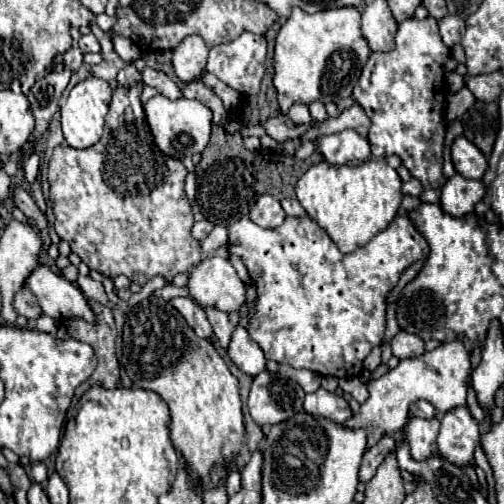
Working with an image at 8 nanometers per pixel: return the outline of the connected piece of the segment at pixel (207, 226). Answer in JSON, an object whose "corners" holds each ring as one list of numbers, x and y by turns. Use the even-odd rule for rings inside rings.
{"corners":[[203,219,203,221,199,221,199,223,193,225,193,237,199,239,199,241,203,241,211,233,211,229,213,229,213,223,207,221,207,219]]}

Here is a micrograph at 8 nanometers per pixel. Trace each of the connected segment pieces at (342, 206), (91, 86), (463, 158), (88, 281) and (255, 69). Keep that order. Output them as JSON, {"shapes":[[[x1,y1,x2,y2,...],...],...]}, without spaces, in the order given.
{"shapes":[[[375,157,361,165,329,165,321,161,297,181,295,193,307,215,313,217,345,253,355,251,375,237,375,233,383,231,397,215,403,199,397,171,389,167,385,159]],[[87,77,71,89,67,101,61,105,61,127,67,145,75,149,87,149,101,139,105,115,109,111,109,101,111,101,111,87,107,81,99,77]],[[457,137,453,141,451,161,457,173,463,173,463,177,471,177,471,179,481,179,489,167,487,157,465,137]],[[79,275,77,285,79,285,79,289,81,289,87,297,91,297,91,299,99,301,101,305,107,305,107,303,109,303,107,293,105,293,105,289,103,289,103,283,99,283,99,281,91,279,89,275]],[[243,33,235,41,217,45,209,53,207,71,213,73,217,79,227,83,231,89,239,91,241,95,257,95,261,89,261,81,265,75,265,57,267,57,267,41,263,35,255,33]]]}

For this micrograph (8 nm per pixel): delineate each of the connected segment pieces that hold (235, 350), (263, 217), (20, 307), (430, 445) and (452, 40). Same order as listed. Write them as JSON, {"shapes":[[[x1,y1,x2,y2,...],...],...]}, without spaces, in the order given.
{"shapes":[[[237,325,231,335,231,343,227,349,227,355,231,361,247,375,257,375,265,369,265,355,259,349,259,345,249,337,247,329]],[[261,195,257,203,249,211,249,219,257,223,259,227,279,227,285,219,285,211,279,203,279,199,271,195]],[[25,287,15,293,15,301,13,301,13,309,17,311,17,315,23,315,27,319,37,319,41,313,39,313,39,305,37,305,37,299,33,297,31,291,27,291]],[[411,417,407,427,405,427,405,435,407,441,411,445,411,455,413,459,421,461,433,455,433,451,437,449,435,441,437,441,437,433,439,433,439,419,421,419,421,417]],[[445,15,441,21,439,21,439,31,441,31,441,37,443,37,443,43,447,47,453,47,455,43,461,41,461,35,465,31,465,21,459,17,459,15]]]}

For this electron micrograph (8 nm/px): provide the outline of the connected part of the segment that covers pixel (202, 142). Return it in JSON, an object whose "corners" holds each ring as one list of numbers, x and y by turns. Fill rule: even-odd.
{"corners":[[155,95,153,99,145,103,145,117,155,137,155,143,159,145,159,149,163,149,163,153,171,157,179,157,179,159,191,157,195,153,201,153,209,143,211,109,197,99,181,97,181,99,171,101,165,95]]}

